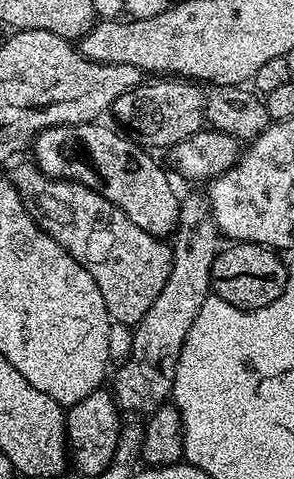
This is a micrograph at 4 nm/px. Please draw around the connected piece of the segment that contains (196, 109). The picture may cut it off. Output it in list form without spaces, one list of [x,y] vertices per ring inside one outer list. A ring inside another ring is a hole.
[[[162,77],[159,83],[143,82],[142,86],[116,97],[112,108],[113,122],[134,142],[147,149],[169,149],[203,130],[206,123],[206,96],[197,82],[182,77]]]

